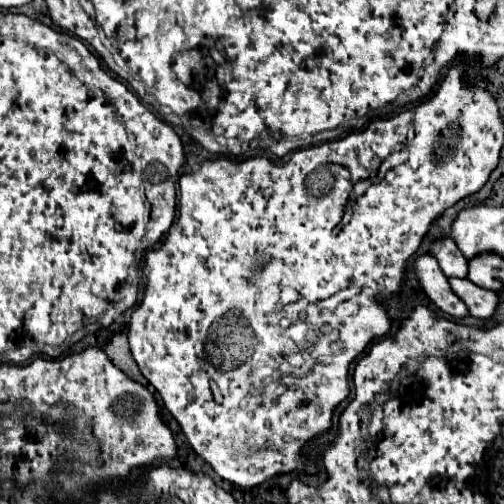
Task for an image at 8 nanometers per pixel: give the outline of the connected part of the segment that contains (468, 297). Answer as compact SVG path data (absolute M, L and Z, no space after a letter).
M448 278L454 294L466 304L470 316L490 318L496 310L496 292L472 284L468 278Z

